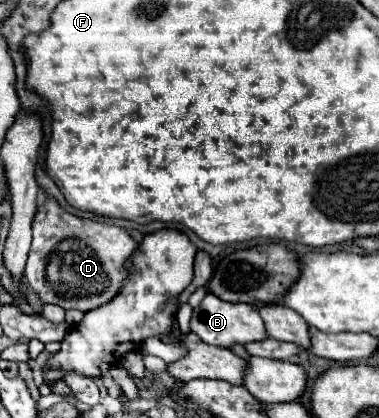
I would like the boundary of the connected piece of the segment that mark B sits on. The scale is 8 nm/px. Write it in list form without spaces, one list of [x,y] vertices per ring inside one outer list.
[[[206,294],[206,298],[202,300],[202,304],[194,310],[192,320],[190,320],[190,328],[206,344],[222,346],[222,348],[232,348],[234,344],[242,344],[244,346],[248,342],[258,342],[258,340],[268,338],[264,322],[260,318],[260,312],[254,306],[224,302],[218,296],[214,296],[214,294]]]

